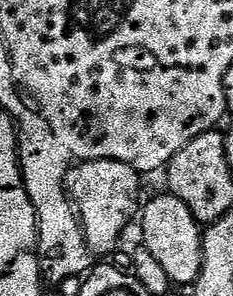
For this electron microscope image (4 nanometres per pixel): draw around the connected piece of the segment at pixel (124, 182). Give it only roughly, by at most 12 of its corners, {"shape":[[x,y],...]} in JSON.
{"shape":[[84,161],[66,188],[91,254],[110,253],[139,212],[142,181]]}

